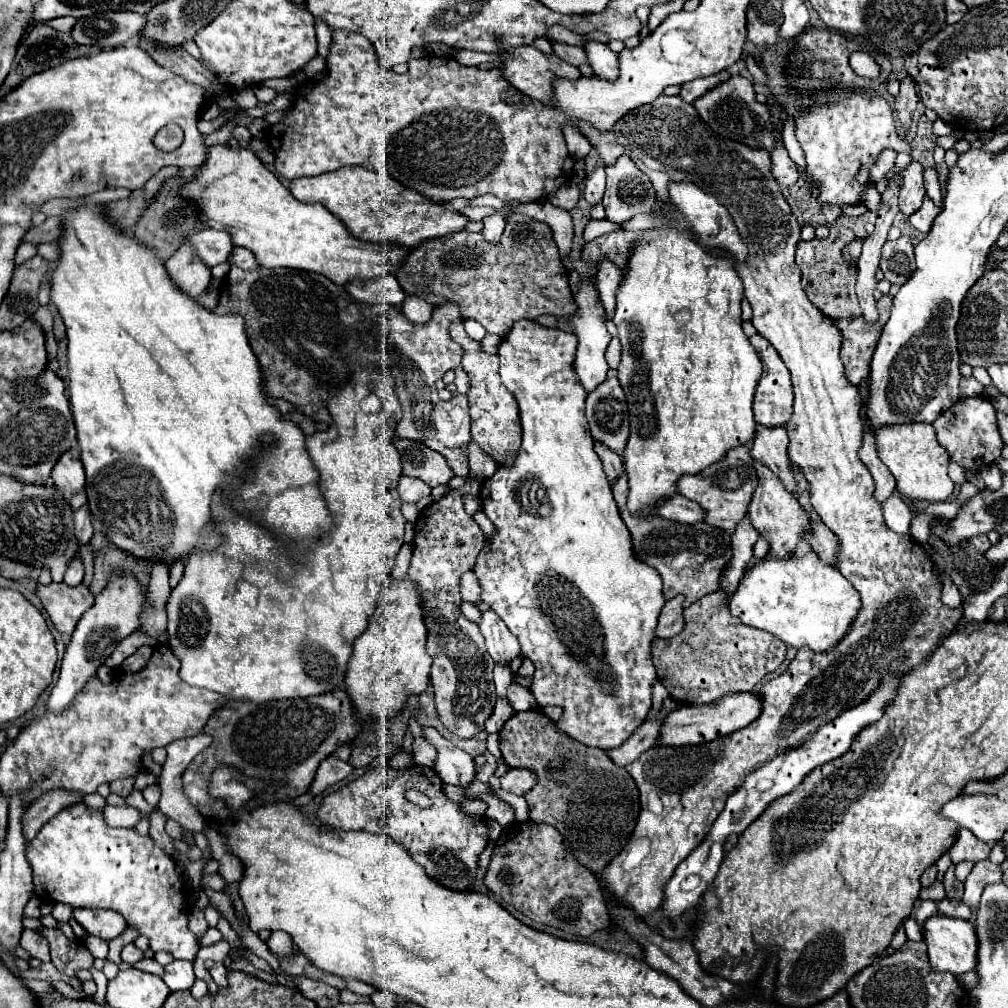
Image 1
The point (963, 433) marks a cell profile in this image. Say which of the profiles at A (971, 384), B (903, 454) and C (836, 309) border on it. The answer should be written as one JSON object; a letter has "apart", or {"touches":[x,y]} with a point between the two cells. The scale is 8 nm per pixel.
{"A":{"touches":[971,396]},"B":{"touches":[939,443]},"C":"apart"}

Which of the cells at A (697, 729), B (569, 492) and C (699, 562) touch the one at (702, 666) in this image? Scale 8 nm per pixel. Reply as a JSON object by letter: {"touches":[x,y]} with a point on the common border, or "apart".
{"A":{"touches":[717,698]},"B":{"touches":[653,660]},"C":{"touches":[703,595]}}

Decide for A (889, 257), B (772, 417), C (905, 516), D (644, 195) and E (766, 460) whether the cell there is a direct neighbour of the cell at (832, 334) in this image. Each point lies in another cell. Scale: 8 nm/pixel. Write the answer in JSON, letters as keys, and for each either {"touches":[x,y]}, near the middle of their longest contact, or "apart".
{"A":"apart","B":{"touches":[787,369]},"C":{"touches":[891,529]},"D":{"touches":[641,171]},"E":{"touches":[788,448]}}

